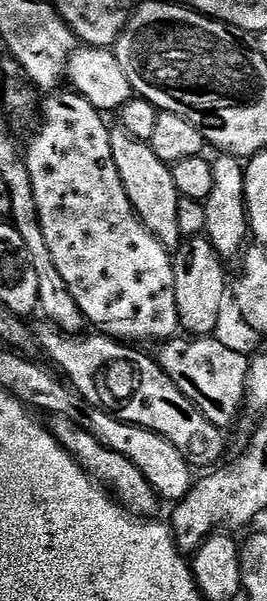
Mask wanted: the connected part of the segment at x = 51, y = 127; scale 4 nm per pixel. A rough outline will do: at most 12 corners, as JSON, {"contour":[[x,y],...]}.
{"contour":[[40,104],[40,230],[101,335],[175,339],[172,252],[138,221],[103,113]]}

